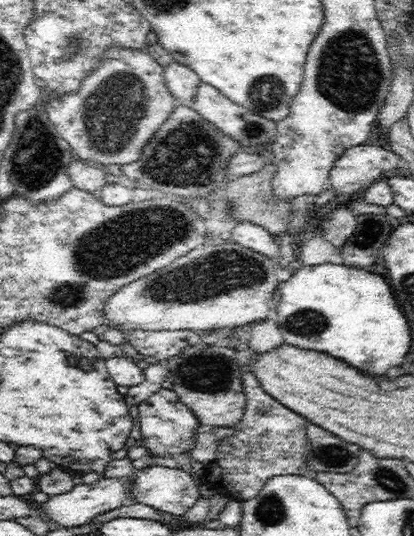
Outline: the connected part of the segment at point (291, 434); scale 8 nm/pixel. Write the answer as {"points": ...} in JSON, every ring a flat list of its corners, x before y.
{"points":[[243,372,242,385,246,396,246,407,243,418,233,427,235,429,231,436,223,437,217,442,215,459,208,464,206,471,205,493,221,493,229,498,240,501,255,498,257,494,265,487,267,480,273,476,295,474,297,476,309,476,306,467,306,456,310,445,307,433,305,432,305,424,307,420,299,414,295,414,293,410,285,408,279,401,275,401,272,396,261,386,255,373]]}

